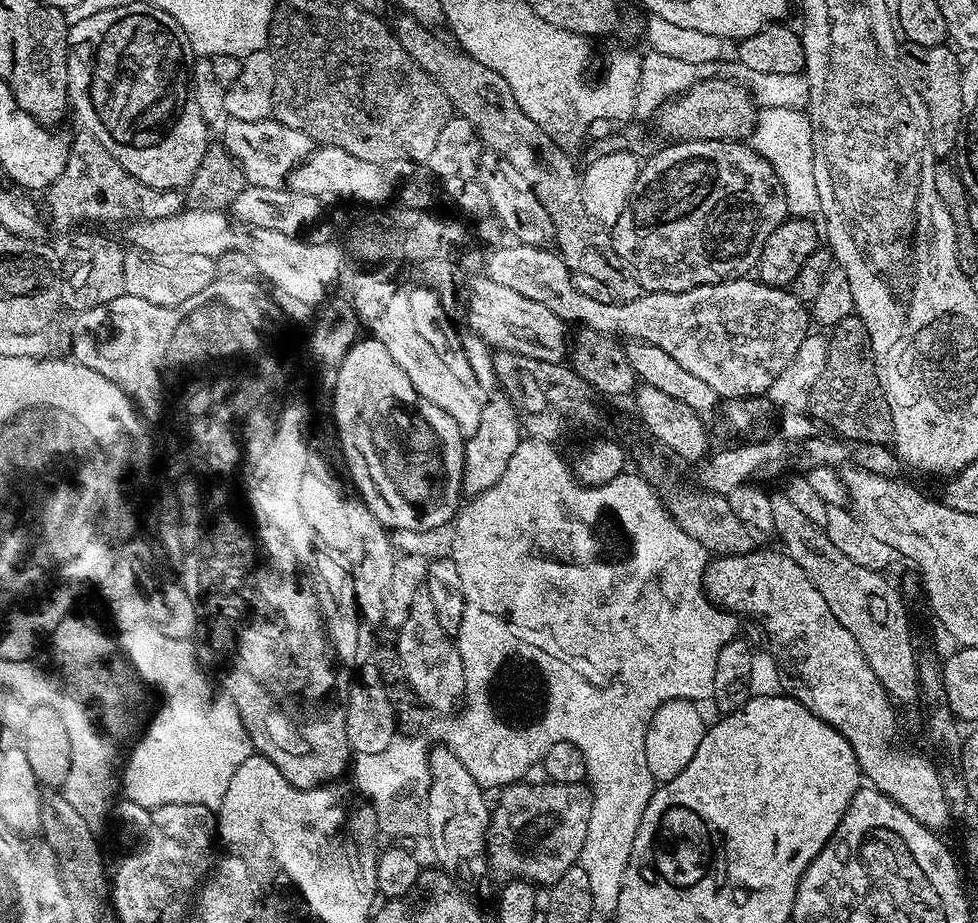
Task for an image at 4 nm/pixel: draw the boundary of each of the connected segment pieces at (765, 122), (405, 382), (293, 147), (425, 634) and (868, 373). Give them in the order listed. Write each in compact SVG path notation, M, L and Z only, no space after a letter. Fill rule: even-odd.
M790 107L763 108L757 113L750 146L760 156L766 157L783 190L786 191L787 210L796 218L808 218L819 211L818 186L815 185L813 158L813 128L805 111Z
M358 338L354 342L354 346L350 346L346 358L342 358L334 375L336 385L330 390L332 416L336 419L334 431L340 442L340 452L344 455L344 466L351 487L354 486L360 491L357 492L359 499L364 501L364 505L374 514L374 518L378 518L378 522L382 522L389 530L397 528L400 532L432 532L435 528L445 527L444 529L447 529L455 521L456 514L462 507L462 493L464 491L463 470L466 437L458 430L458 422L454 422L454 418L450 418L450 414L446 414L446 410L438 410L438 406L434 406L434 402L426 402L426 398L422 398L422 394L418 394L418 390L414 390L410 378L406 378L406 373L402 371L402 366L398 366L398 362L394 362L394 358L390 358L386 346L382 346L382 342L377 340Z
M274 118L258 122L242 122L229 119L224 128L222 143L225 150L236 159L236 165L242 170L245 181L254 186L279 188L288 179L288 175L312 153L314 142L302 130L290 130Z
M425 587L420 588L418 594L414 594L414 602L410 602L410 618L402 622L395 636L396 653L404 671L402 680L412 689L413 697L425 709L455 713L464 698L466 674L457 641L438 624L433 600Z
M853 314L842 318L842 322L838 322L830 329L826 367L822 369L818 382L814 382L814 390L810 390L807 411L813 420L819 422L823 427L825 424L828 427L825 429L831 430L837 437L845 440L861 440L867 444L892 444L894 422L890 418L890 406L878 382L876 360L872 356L872 343L868 337L868 331L859 316Z

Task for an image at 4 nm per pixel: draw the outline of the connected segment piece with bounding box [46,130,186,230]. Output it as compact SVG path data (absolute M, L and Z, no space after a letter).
M83 130L71 137L66 158L66 170L46 190L48 212L52 215L50 224L56 230L72 230L84 226L87 220L153 220L168 218L184 211L186 196L175 188L155 188L138 182L134 174L127 172L120 163L94 138L94 134Z

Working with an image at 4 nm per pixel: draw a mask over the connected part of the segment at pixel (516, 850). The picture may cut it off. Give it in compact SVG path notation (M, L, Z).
M509 784L499 793L500 801L495 801L488 821L488 843L486 860L503 878L519 878L537 886L550 886L577 864L580 851L586 842L586 830L594 815L594 801L591 787L582 784Z

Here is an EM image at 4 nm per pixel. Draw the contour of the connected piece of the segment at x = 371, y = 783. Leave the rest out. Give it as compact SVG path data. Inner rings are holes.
M393 742L382 754L362 754L350 764L355 791L372 805L376 827L381 833L412 836L426 828L426 786L432 781L426 767L426 748L416 742Z

